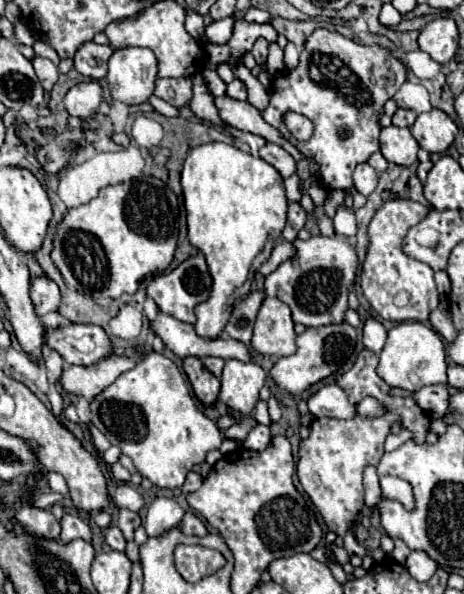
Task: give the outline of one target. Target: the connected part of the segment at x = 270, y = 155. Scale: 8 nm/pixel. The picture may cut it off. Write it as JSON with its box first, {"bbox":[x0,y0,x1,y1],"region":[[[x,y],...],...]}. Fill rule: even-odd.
{"bbox":[260,142,296,178],"region":[[[266,142],[262,148],[260,148],[260,158],[266,160],[270,166],[274,166],[284,178],[288,178],[290,174],[296,172],[296,162],[294,158],[278,144],[272,144],[272,142]]]}

